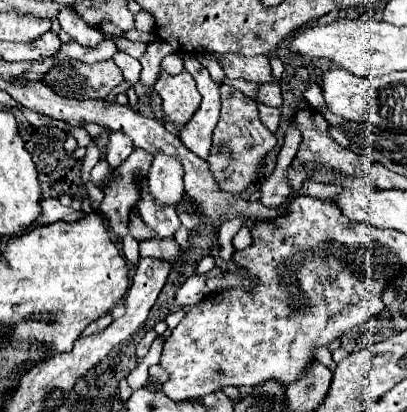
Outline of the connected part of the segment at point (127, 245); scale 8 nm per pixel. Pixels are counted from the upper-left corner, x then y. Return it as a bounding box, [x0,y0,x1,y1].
[122,236,138,266]

